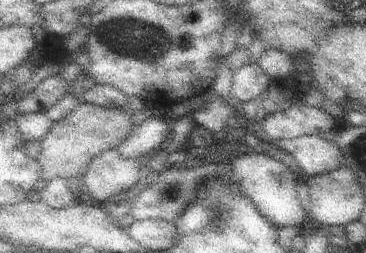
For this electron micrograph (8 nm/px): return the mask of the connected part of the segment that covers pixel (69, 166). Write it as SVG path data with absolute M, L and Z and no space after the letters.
M82 101L64 119L54 122L48 134L42 139L37 161L41 168L41 178L47 183L56 177L76 178L81 182L90 163L106 151L118 147L132 132L132 111L118 107L104 108Z

